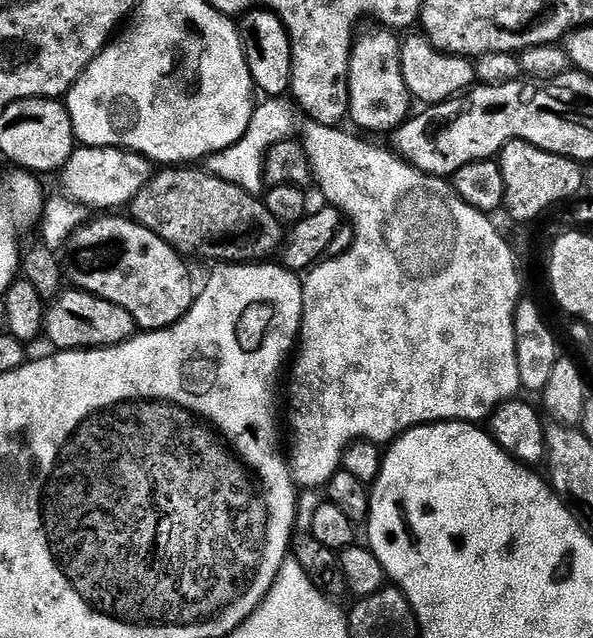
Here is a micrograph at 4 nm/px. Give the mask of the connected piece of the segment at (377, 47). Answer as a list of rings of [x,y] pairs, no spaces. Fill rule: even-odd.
[[[378,28],[375,34],[366,34],[357,39],[354,44],[354,51],[350,53],[350,112],[349,121],[355,122],[356,125],[372,130],[376,134],[393,132],[411,117],[412,99],[410,89],[404,84],[404,76],[402,75],[402,44],[399,35],[386,28]]]

